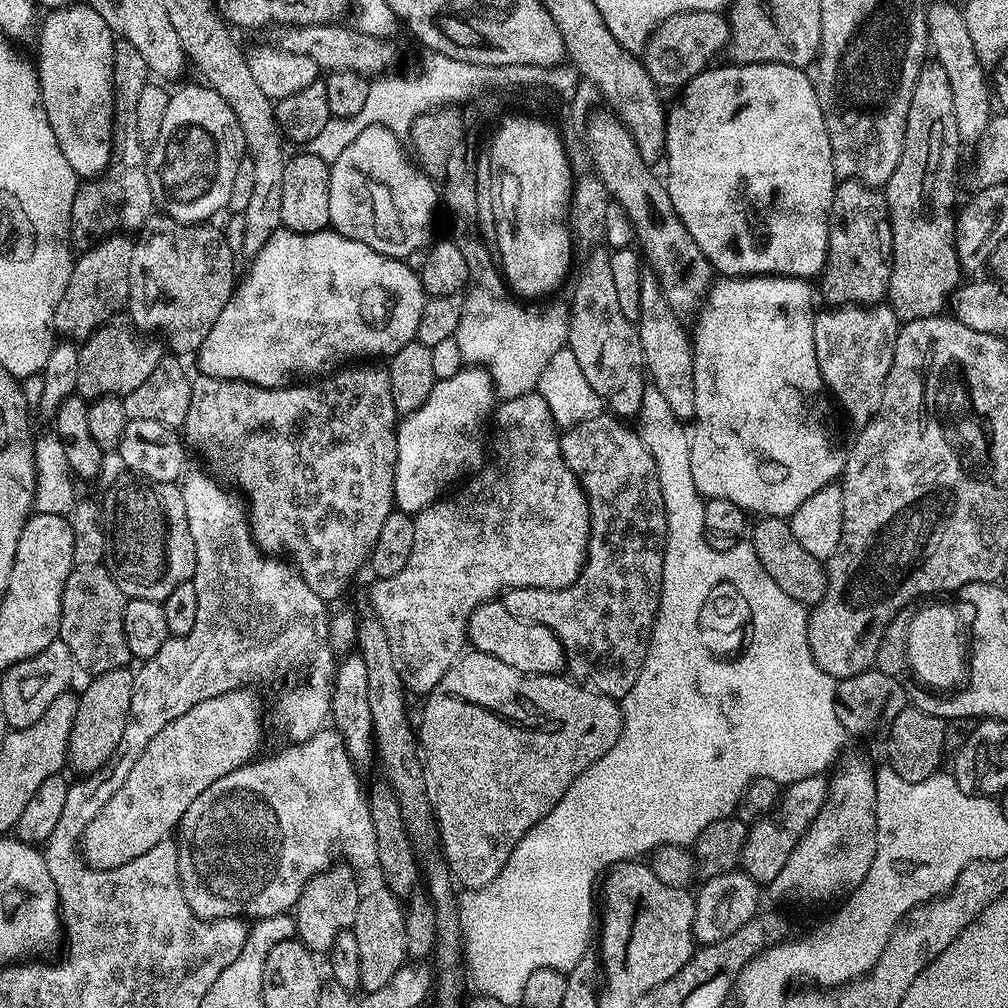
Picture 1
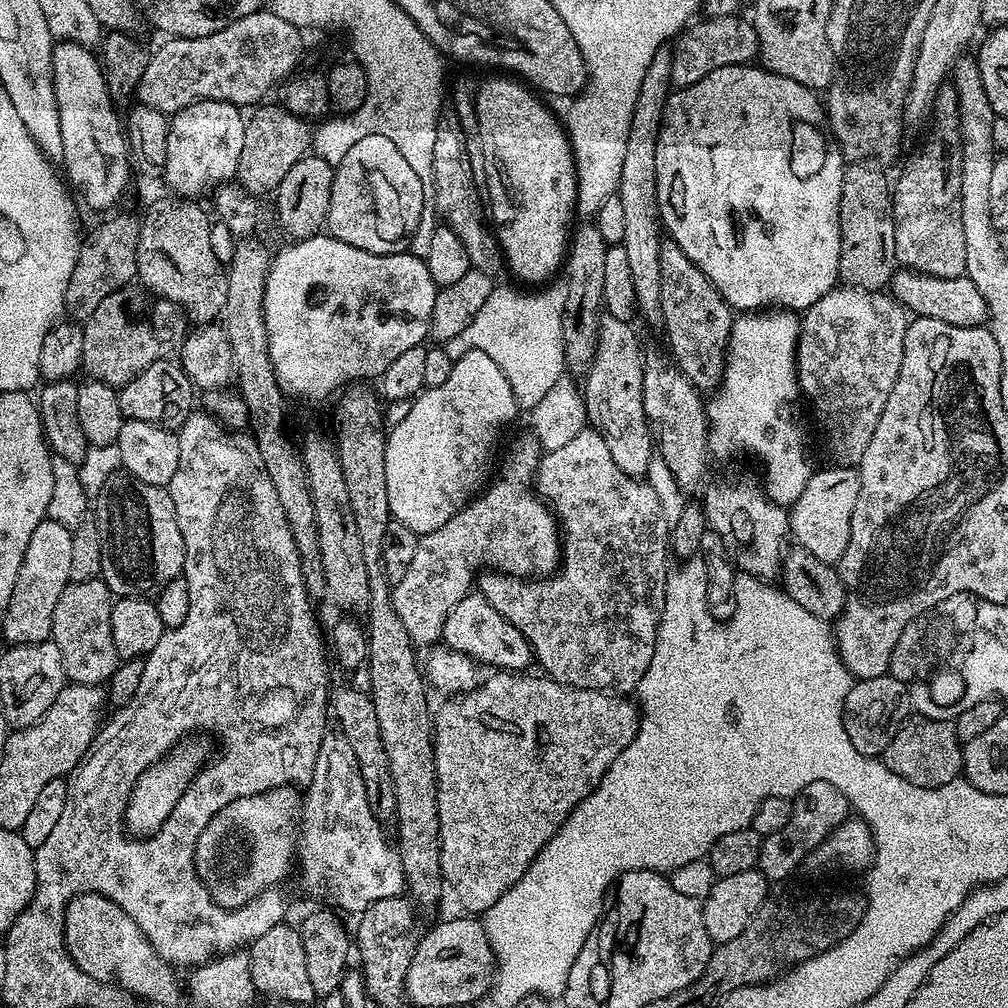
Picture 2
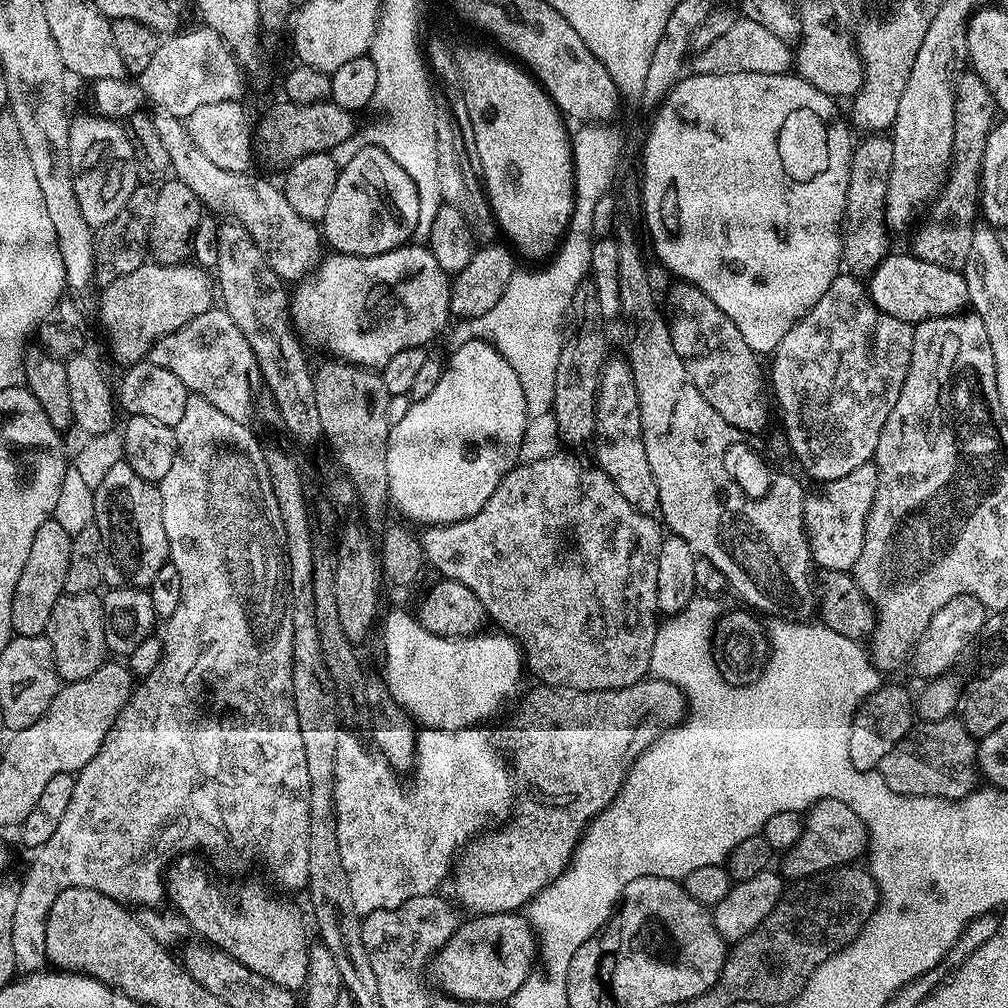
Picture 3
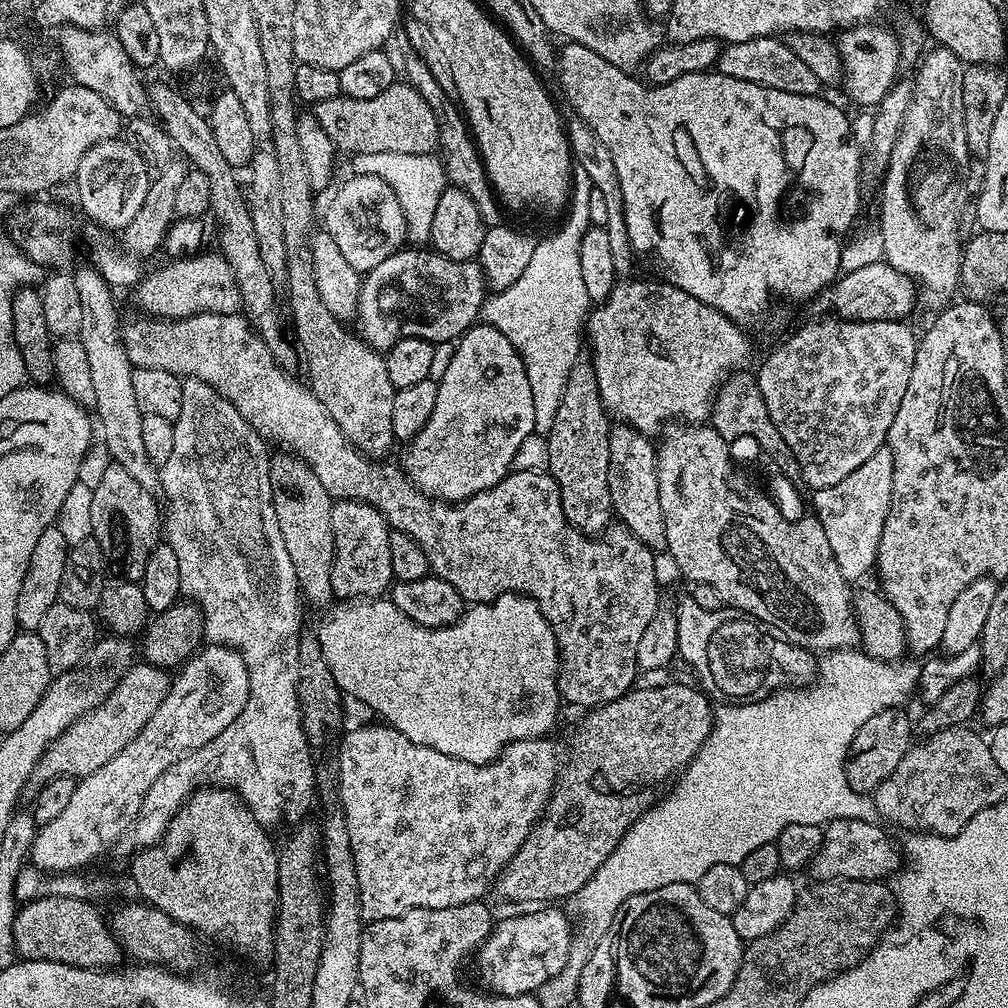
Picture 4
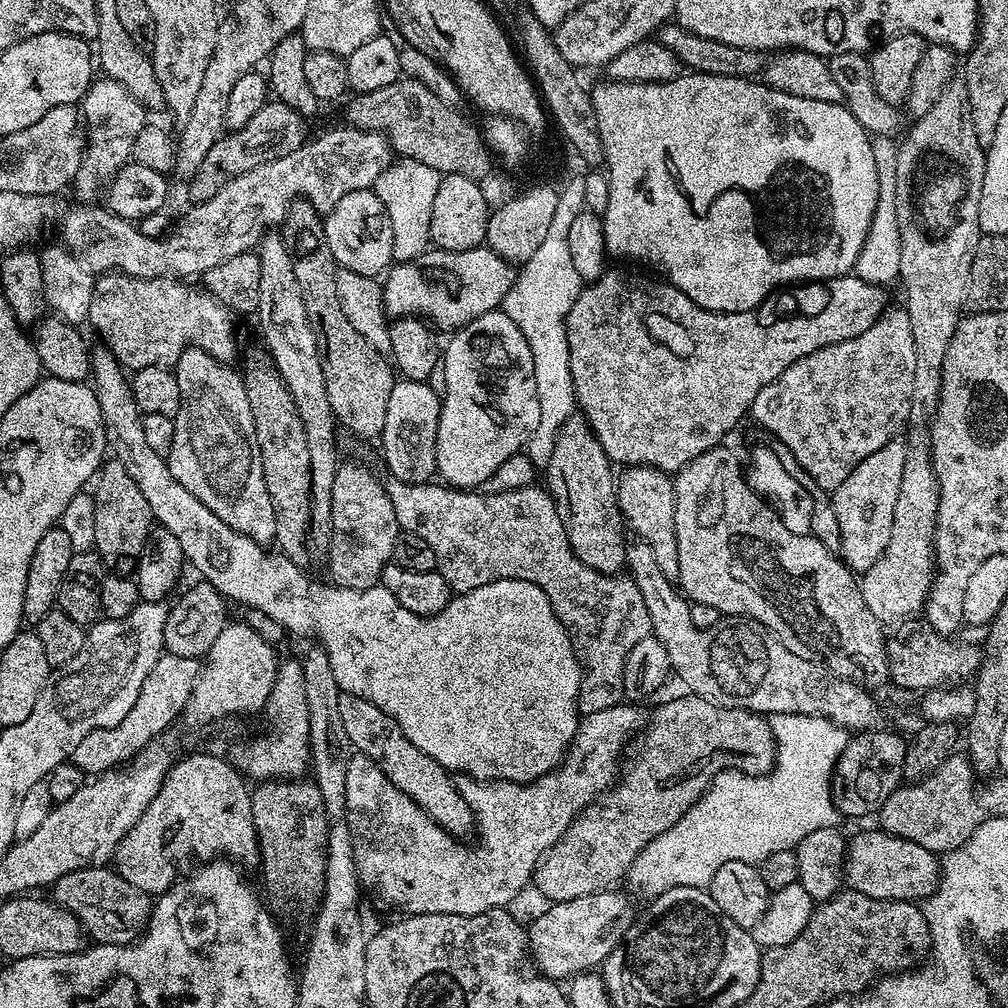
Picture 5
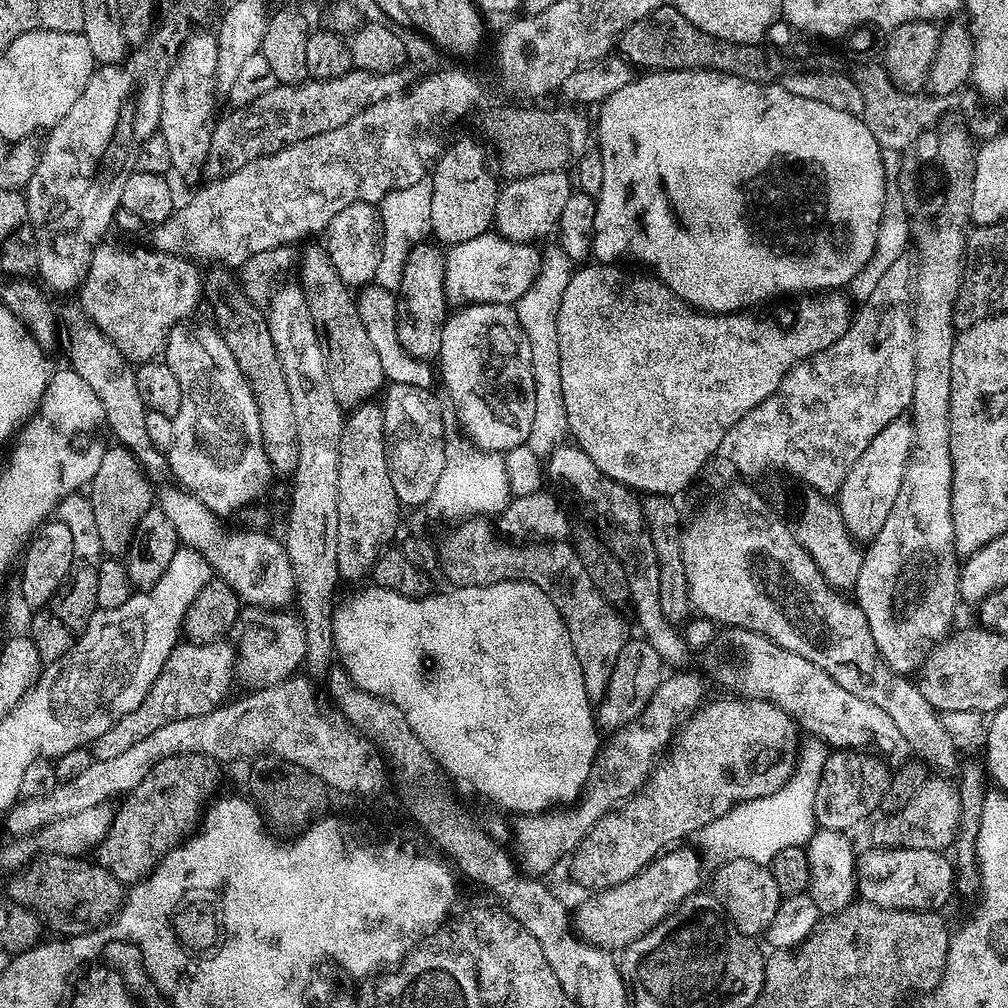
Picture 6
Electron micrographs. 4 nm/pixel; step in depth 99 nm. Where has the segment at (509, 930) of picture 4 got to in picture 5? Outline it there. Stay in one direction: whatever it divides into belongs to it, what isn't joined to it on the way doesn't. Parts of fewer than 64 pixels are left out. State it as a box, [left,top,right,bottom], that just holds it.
[527,890,634,981]

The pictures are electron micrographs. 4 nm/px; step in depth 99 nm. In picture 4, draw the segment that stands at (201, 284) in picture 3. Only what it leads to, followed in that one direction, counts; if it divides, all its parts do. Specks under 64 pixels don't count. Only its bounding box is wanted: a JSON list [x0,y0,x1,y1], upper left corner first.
[134,251,242,320]

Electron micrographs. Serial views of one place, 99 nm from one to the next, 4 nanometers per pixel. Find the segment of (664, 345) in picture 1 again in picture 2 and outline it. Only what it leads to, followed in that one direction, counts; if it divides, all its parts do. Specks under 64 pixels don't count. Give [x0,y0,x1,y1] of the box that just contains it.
[618,48,672,325]

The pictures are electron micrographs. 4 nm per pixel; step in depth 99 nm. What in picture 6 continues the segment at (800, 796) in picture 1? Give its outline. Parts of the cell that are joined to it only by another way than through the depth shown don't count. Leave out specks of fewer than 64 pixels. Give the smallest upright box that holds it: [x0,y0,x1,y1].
[856,846,958,912]

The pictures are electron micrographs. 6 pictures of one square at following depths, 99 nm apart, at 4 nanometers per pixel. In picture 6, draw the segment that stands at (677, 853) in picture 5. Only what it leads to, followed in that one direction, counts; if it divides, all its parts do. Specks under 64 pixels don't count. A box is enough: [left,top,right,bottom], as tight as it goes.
[698,738,830,865]

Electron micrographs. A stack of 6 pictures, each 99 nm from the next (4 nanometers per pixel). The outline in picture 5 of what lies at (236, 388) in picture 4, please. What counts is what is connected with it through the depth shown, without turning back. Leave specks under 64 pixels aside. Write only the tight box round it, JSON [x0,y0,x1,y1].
[87,272,652,717]

